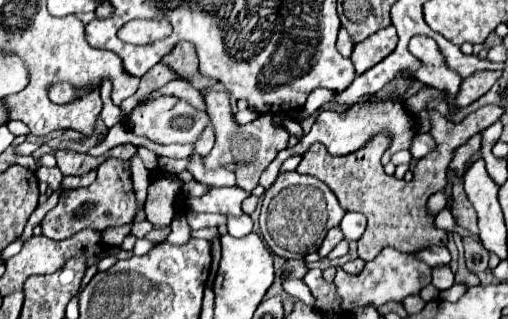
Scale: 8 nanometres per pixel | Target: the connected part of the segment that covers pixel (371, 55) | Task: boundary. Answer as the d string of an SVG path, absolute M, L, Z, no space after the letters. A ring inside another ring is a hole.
M392 25L356 43L350 57L356 67L356 73L360 75L362 71L366 71L366 67L374 67L374 63L380 63L386 55L390 55L390 51L394 51L396 43L398 43L398 35Z

